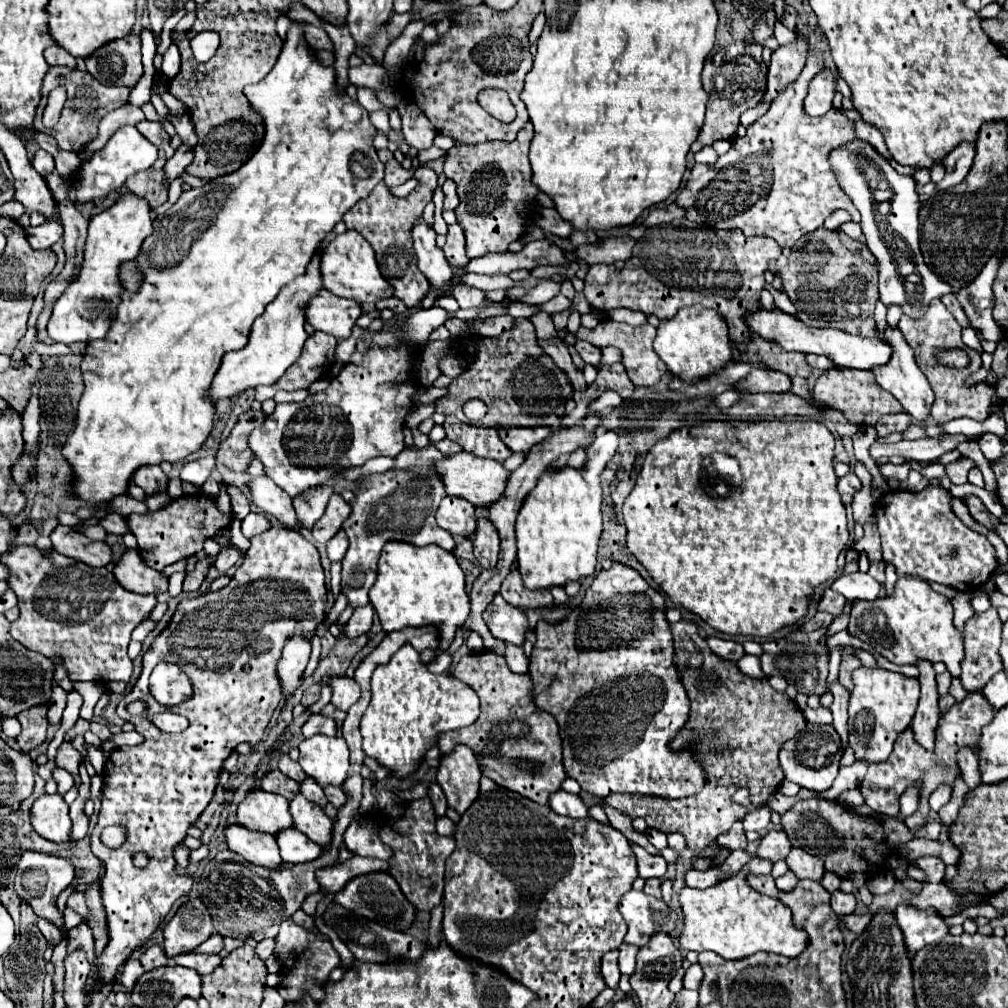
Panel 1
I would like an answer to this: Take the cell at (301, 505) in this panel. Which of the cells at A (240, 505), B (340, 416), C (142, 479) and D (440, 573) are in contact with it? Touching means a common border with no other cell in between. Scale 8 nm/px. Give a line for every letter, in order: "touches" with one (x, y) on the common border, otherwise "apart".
A: apart
B: touches (308, 489)
C: apart
D: apart

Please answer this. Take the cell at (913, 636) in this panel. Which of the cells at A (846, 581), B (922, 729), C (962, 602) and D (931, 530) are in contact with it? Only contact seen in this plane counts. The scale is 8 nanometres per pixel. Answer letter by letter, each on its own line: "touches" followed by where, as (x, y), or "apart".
A: touches (865, 600)
B: touches (924, 661)
C: touches (952, 618)
D: touches (914, 577)

